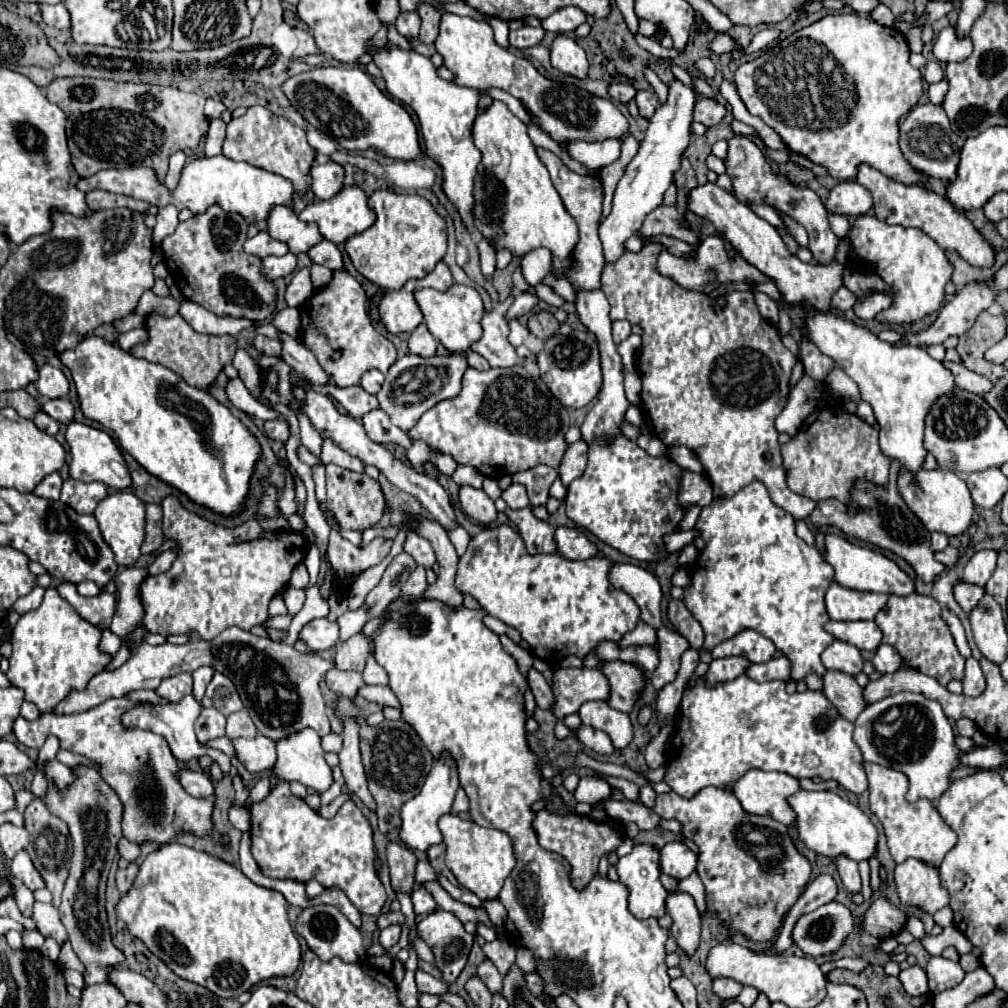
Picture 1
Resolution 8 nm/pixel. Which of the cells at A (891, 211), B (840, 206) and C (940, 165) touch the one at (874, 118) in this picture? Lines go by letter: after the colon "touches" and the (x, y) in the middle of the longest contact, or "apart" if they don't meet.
A: touches (885, 175)
B: touches (847, 179)
C: touches (903, 155)

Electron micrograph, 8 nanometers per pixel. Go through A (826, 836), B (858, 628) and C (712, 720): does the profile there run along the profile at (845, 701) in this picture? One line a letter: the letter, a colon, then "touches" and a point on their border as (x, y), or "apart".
A: apart
B: apart
C: touches (835, 707)

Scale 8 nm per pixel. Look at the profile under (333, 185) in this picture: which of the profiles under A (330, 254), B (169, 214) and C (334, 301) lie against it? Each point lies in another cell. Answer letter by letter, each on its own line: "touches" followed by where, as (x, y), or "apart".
A: apart
B: apart
C: apart

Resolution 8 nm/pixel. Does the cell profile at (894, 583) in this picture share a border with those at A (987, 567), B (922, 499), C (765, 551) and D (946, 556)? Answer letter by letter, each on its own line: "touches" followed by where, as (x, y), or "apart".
A: apart
B: apart
C: touches (830, 565)
D: apart

